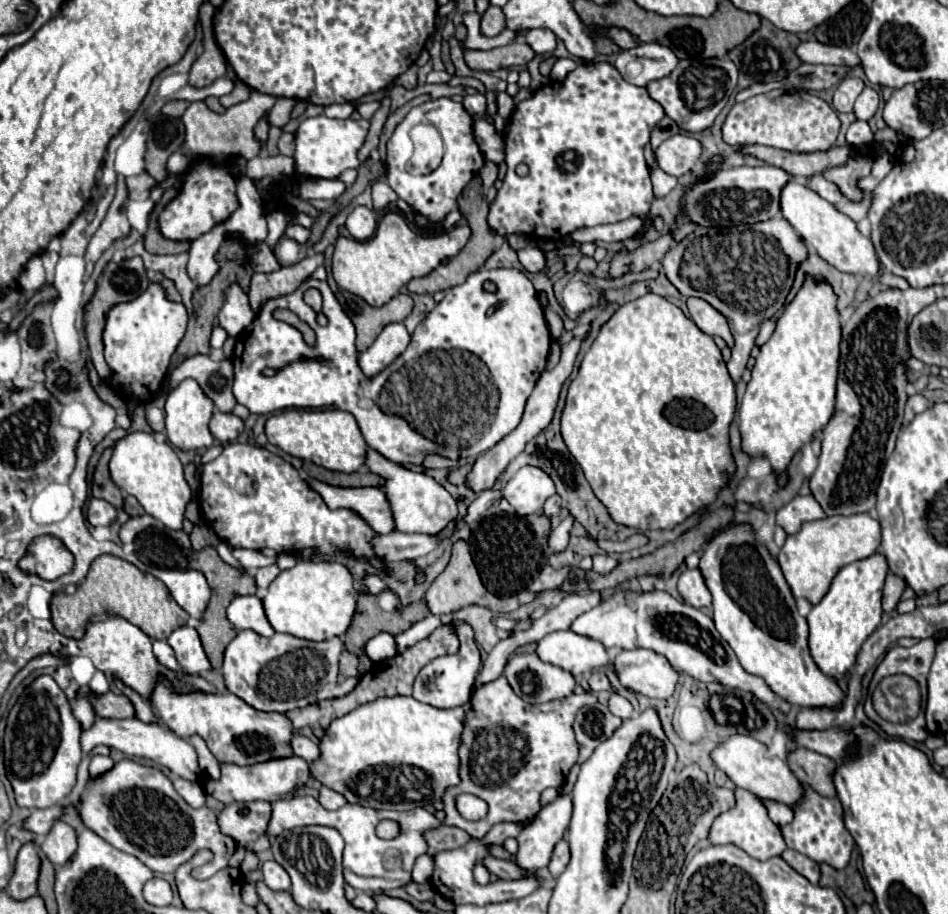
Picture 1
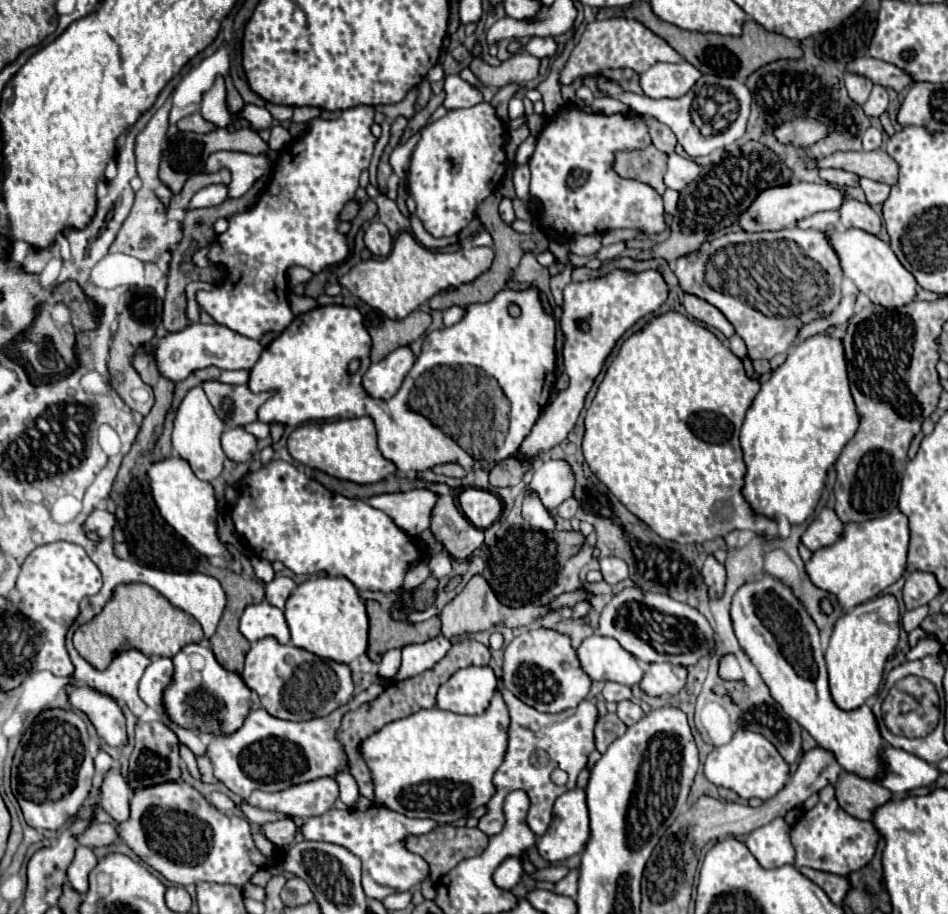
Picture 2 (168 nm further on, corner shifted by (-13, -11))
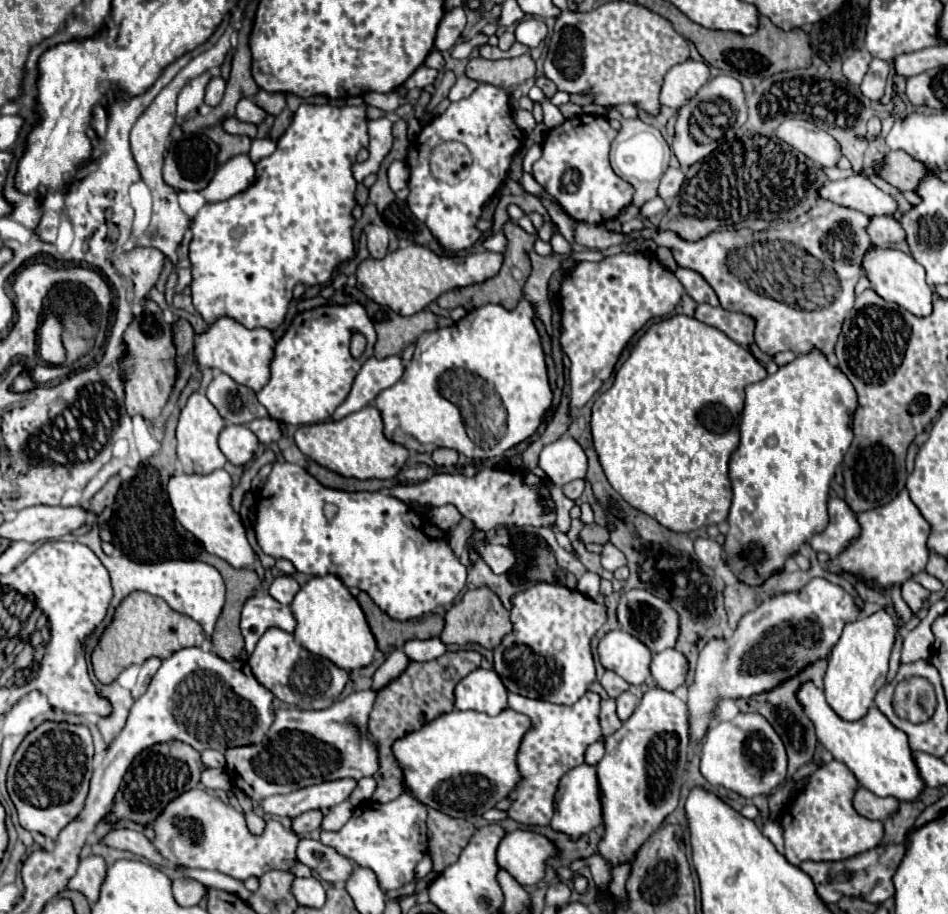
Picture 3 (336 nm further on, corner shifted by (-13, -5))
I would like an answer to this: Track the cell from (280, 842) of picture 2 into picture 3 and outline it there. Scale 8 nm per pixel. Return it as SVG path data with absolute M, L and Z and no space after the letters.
M315 809L315 811L307 811L307 813L299 815L297 819L293 819L293 831L295 831L297 835L301 835L301 833L307 833L307 831L319 829L323 817L325 817L325 813L319 811L319 809Z

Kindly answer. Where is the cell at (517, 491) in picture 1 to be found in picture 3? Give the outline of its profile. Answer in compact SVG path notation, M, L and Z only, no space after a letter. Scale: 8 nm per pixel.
M559 437L555 443L543 447L539 467L559 487L583 479L587 473L587 455L573 437Z

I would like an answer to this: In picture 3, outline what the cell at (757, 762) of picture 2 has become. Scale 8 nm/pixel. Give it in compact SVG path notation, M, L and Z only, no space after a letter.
M739 713L731 721L709 727L701 747L701 775L715 787L721 785L743 797L767 795L785 781L787 755L781 737L759 713Z

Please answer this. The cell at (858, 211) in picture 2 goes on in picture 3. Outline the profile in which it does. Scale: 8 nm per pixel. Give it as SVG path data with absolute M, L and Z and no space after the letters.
M871 217L867 233L877 247L893 247L897 243L905 243L905 231L901 229L901 223L891 217Z

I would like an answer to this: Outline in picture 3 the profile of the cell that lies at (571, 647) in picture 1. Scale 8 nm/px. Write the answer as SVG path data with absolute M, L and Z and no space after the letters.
M621 629L609 631L599 643L599 659L605 669L615 671L631 685L643 685L649 677L651 649Z

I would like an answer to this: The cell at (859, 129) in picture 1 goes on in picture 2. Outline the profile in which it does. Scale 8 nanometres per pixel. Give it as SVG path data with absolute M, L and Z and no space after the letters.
M869 127L863 135L863 151L873 151L883 145L883 133L877 131L875 127Z

